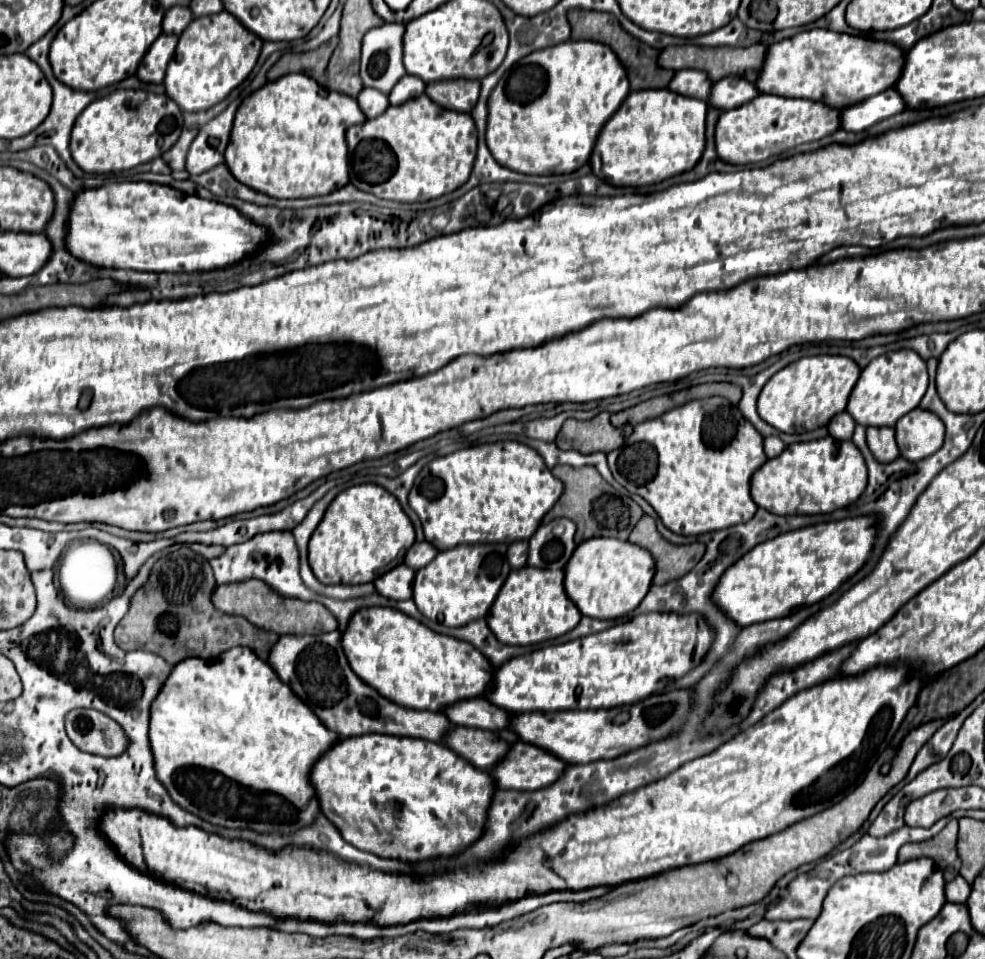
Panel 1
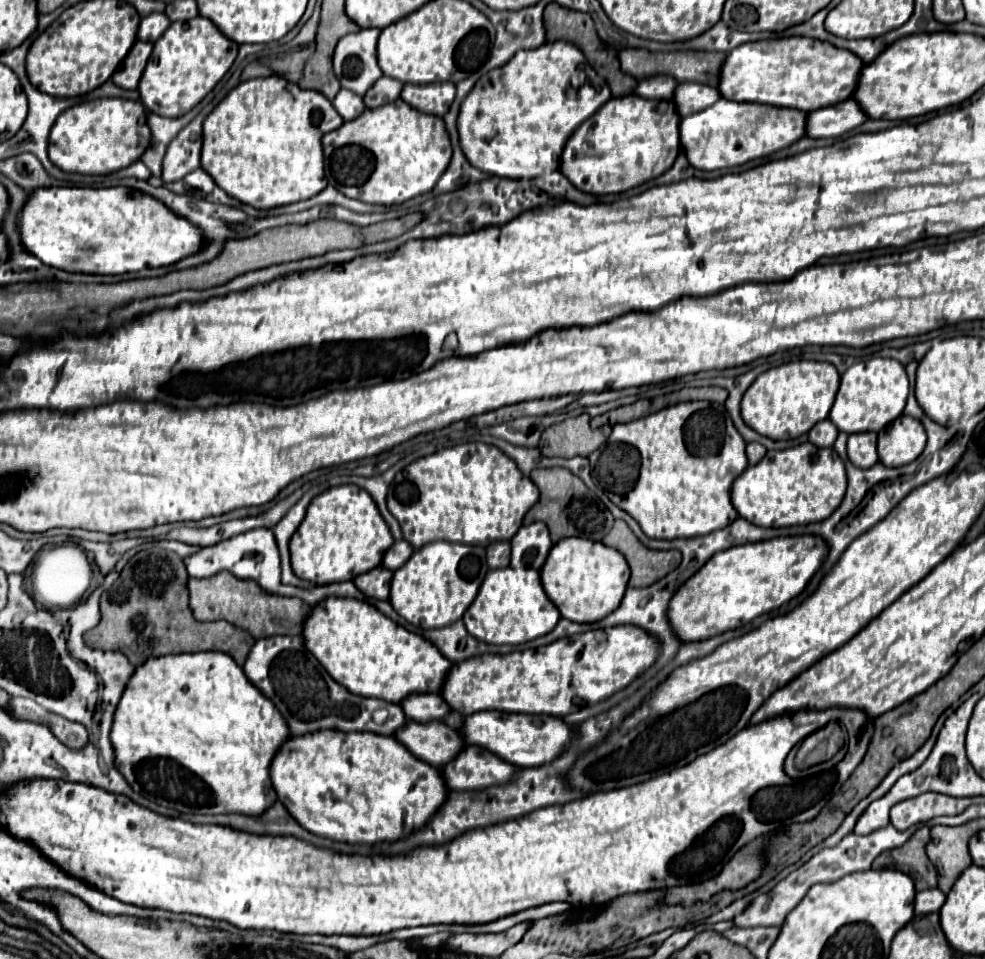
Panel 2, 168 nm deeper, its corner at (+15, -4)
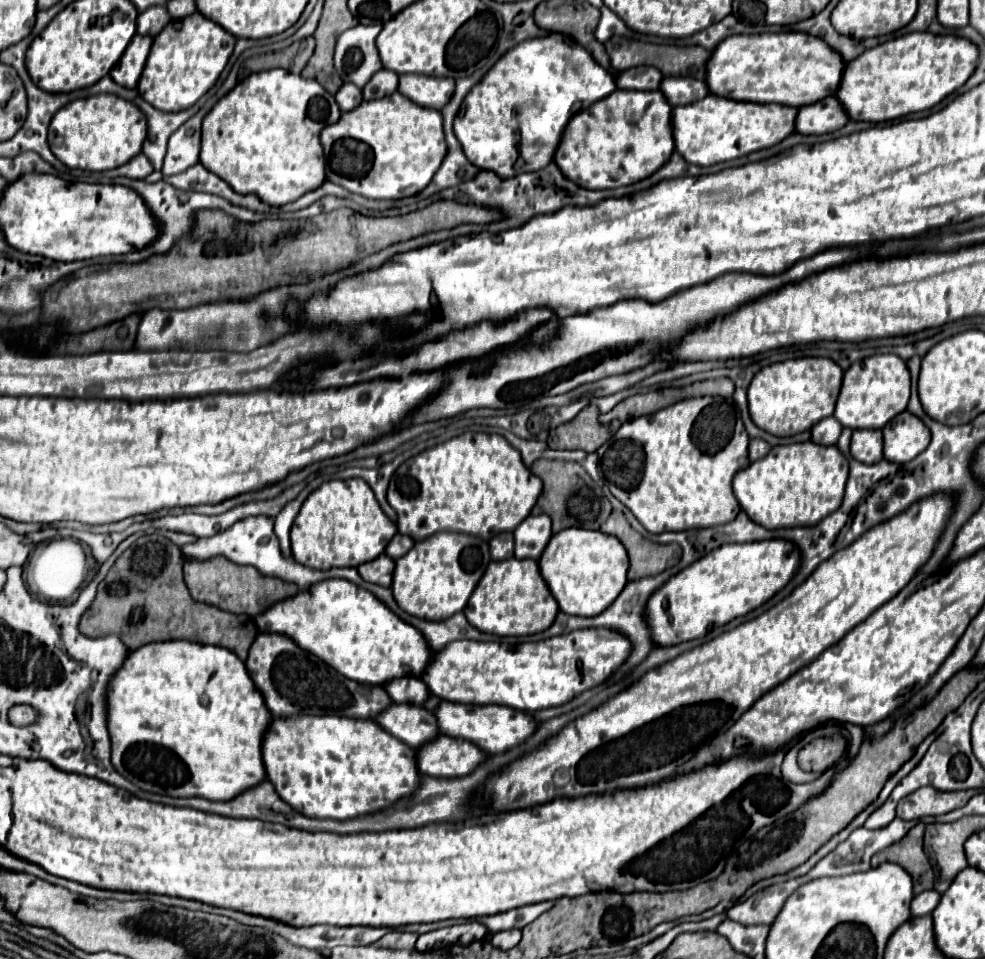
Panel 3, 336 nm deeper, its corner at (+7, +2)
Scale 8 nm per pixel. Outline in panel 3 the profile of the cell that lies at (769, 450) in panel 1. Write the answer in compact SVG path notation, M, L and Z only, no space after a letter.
M756 438L756 440L750 440L748 456L750 456L750 460L754 462L754 460L758 460L758 458L766 456L766 454L768 454L768 450L770 450L770 444L768 444L768 442L764 442L764 440L760 440L760 438Z

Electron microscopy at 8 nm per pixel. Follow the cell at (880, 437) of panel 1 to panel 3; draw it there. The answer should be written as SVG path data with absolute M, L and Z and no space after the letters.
M854 430L850 454L862 464L876 464L882 456L882 430Z

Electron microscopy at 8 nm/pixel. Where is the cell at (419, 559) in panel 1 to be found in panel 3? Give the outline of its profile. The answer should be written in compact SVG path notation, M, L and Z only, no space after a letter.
M396 534L396 536L390 540L390 544L386 546L386 554L388 554L392 560L396 560L396 558L404 556L404 554L412 548L412 544L414 544L414 540L412 540L410 536Z

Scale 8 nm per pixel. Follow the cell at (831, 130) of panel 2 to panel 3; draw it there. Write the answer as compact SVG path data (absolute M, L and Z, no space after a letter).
M828 96L816 104L798 108L796 132L798 134L826 134L842 128L848 122L848 114L834 96Z

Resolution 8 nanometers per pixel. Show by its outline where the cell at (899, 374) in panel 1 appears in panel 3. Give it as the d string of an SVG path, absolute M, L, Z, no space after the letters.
M876 354L854 362L844 372L844 382L836 402L834 418L852 430L884 428L894 416L906 410L910 398L910 372L906 362L894 354Z

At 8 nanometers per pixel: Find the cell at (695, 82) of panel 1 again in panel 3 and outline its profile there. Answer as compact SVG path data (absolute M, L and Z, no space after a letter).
M634 66L616 76L616 86L628 88L628 90L658 90L660 80L662 80L662 74L658 72L658 68Z

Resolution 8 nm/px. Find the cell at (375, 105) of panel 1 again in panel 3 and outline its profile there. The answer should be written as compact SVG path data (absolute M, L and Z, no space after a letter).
M344 84L336 94L336 102L338 102L342 112L354 110L362 102L362 90L354 84Z

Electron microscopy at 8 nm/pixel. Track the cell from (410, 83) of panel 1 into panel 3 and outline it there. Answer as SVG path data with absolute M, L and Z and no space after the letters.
M378 70L368 80L368 84L362 88L362 96L364 96L364 100L384 98L384 96L390 96L392 92L396 92L396 88L398 88L398 76L396 76L396 72Z

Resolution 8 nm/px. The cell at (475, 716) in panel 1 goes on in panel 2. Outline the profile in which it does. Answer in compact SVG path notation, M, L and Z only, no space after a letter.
M412 694L400 706L404 714L408 714L408 718L416 722L442 720L446 714L450 714L450 706L440 694Z

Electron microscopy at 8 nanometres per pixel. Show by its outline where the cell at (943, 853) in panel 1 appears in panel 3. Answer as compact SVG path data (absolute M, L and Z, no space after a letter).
M918 822L900 842L878 852L872 858L872 868L880 866L882 862L894 862L894 864L900 864L912 876L914 894L920 894L932 888L934 872L922 850L922 836L924 836L924 824Z

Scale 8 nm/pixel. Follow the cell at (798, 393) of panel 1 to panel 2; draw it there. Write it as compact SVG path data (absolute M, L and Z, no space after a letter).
M790 362L770 368L752 382L742 398L744 422L772 440L790 440L806 434L816 422L828 418L838 392L840 374L830 362Z

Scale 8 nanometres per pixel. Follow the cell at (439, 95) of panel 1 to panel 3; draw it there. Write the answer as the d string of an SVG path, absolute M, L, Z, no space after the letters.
M400 76L398 92L424 108L440 110L454 94L454 80L436 76Z

